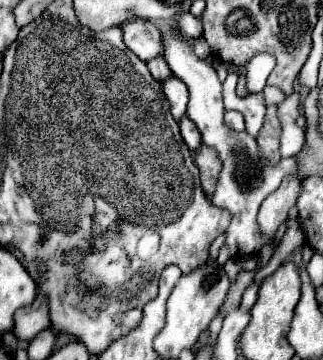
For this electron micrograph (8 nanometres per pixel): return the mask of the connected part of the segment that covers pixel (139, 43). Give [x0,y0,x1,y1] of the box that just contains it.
[121,17,161,61]

